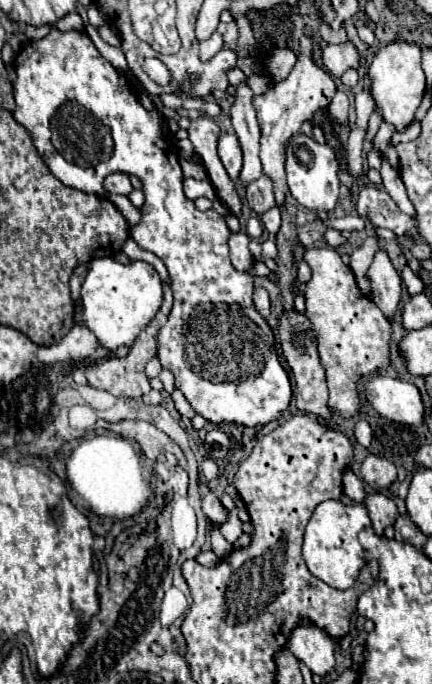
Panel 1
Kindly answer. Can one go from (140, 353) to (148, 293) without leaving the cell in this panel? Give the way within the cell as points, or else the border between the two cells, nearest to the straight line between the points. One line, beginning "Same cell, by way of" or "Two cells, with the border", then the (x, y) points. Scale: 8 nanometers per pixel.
Two cells, with the border (130, 347), (133, 346), (137, 336), (147, 327), (147, 324), (151, 322), (161, 307), (163, 301), (163, 280)

